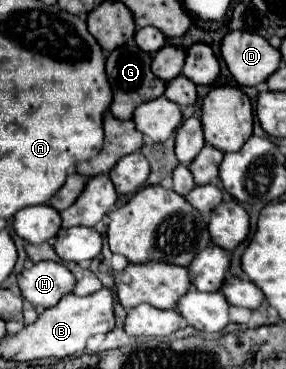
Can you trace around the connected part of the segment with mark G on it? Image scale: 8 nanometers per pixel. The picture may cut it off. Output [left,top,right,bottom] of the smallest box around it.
[107,40,167,120]

